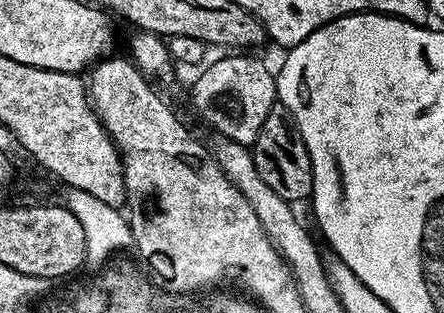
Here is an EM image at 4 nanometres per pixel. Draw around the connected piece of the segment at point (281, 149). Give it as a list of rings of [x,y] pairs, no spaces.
[[[275,104],[264,116],[264,124],[260,128],[258,138],[252,147],[256,172],[268,183],[268,188],[276,192],[285,202],[299,204],[311,197],[314,192],[314,173],[312,172],[312,160],[304,140],[300,136],[300,128],[288,112],[288,108],[281,104]]]

